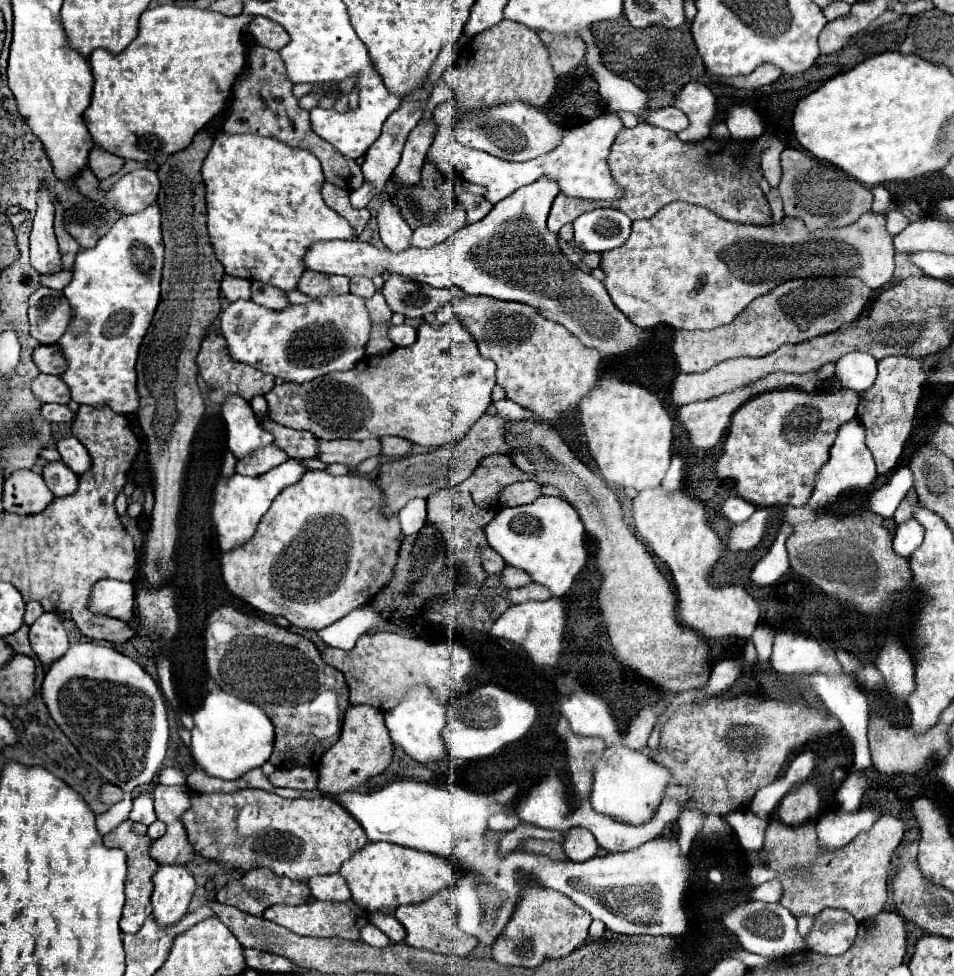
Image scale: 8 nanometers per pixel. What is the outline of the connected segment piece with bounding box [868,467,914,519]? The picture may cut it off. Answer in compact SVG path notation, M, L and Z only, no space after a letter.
M908 467L896 469L892 473L890 481L870 495L868 509L886 517L886 519L890 519L896 511L896 505L906 497L906 493L912 489L912 485L914 485L912 471Z

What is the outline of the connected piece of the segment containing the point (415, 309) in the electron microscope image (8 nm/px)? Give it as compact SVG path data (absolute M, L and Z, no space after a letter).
M388 275L388 281L382 289L390 309L394 313L402 313L406 317L426 317L430 313L436 313L438 307L460 299L470 297L458 287L448 289L436 289L430 285L414 283L412 279L400 277L400 275Z

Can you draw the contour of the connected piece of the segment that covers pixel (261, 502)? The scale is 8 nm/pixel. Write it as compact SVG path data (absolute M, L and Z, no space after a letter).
M288 459L284 465L278 465L276 469L268 471L264 477L242 477L238 473L234 473L230 477L220 478L214 492L212 521L222 551L240 547L242 541L250 539L252 533L256 531L262 515L268 511L270 503L276 499L276 495L282 493L286 487L298 483L304 477L304 473L308 473L308 471L310 469L304 463Z

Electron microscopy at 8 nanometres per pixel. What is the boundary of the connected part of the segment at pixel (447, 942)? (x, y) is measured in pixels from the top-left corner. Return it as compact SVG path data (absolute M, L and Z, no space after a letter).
M440 889L430 899L414 905L400 905L394 911L394 917L404 925L406 929L406 943L416 949L428 949L444 955L468 955L478 941L466 933L462 933L456 925L456 909L452 909L452 889Z

